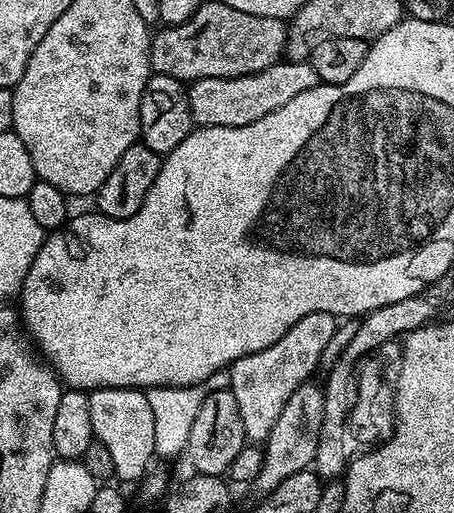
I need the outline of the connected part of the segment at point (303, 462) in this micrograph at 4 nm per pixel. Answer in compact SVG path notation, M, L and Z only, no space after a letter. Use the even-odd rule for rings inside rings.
M316 382L304 383L288 398L282 413L275 421L264 444L265 452L263 467L259 477L254 480L254 486L266 495L276 489L292 473L308 470L312 464L315 450L318 448L319 430L323 423L323 405L325 404L324 390Z

